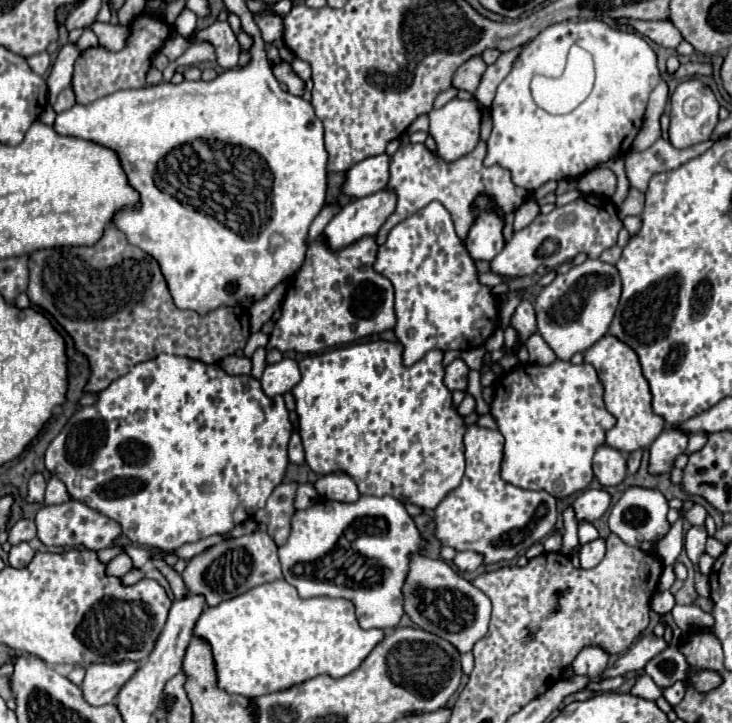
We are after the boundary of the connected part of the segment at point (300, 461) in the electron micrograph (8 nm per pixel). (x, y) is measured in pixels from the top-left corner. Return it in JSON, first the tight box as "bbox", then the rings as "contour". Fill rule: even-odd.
{"bbox":[288,431,304,465],"contour":[[[294,431],[292,439],[290,439],[290,447],[288,447],[288,459],[294,465],[304,465],[304,451],[302,451],[302,439],[298,435],[298,431]]]}

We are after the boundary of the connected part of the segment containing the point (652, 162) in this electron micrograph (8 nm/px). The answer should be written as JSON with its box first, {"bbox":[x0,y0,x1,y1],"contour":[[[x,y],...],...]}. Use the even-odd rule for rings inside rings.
{"bbox":[626,139,716,193],"contour":[[[658,139],[646,151],[628,153],[626,155],[626,173],[628,173],[630,185],[644,193],[648,189],[648,181],[654,173],[676,169],[682,163],[686,163],[688,159],[694,159],[694,157],[706,153],[714,143],[716,141],[708,139],[708,141],[692,145],[688,149],[674,149],[666,139]]]}

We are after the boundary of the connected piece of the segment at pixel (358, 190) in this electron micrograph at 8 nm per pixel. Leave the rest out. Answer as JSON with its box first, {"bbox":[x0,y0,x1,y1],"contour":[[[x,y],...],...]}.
{"bbox":[344,153,390,197],"contour":[[[380,153],[356,163],[346,175],[344,193],[350,197],[366,197],[384,189],[390,179],[390,159],[388,153]]]}

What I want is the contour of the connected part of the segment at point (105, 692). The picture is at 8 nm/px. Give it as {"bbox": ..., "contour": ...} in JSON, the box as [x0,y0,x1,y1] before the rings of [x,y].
{"bbox":[80,663,136,705],"contour":[[[96,663],[86,669],[80,685],[84,699],[90,705],[108,705],[114,701],[120,687],[136,671],[136,663]]]}

